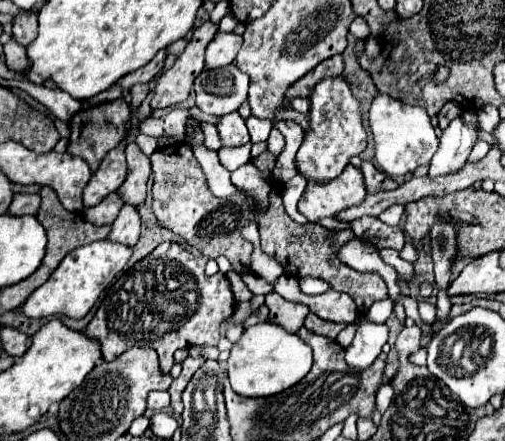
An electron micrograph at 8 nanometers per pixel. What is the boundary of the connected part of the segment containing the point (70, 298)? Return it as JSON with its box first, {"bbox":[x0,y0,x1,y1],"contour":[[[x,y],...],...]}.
{"bbox":[22,240,132,320],"contour":[[[98,240],[98,242],[72,250],[58,264],[58,268],[52,272],[52,276],[30,294],[30,298],[22,306],[22,314],[28,318],[46,318],[46,316],[54,316],[54,314],[64,314],[72,320],[84,318],[90,312],[90,308],[94,306],[94,302],[98,300],[98,296],[102,294],[102,290],[124,268],[124,264],[128,262],[130,256],[132,256],[130,246],[122,246],[122,244],[108,242],[108,240]]]}

